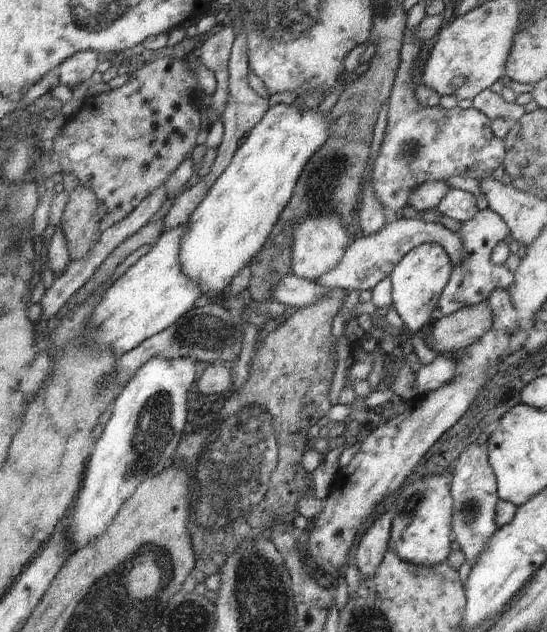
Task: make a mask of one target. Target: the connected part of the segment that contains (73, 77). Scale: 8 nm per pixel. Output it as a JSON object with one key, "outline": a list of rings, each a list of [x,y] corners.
{"outline":[[[84,50],[74,54],[71,58],[66,58],[56,69],[51,71],[54,76],[58,76],[61,84],[73,87],[80,82],[86,82],[95,73],[102,56],[94,50]]]}

